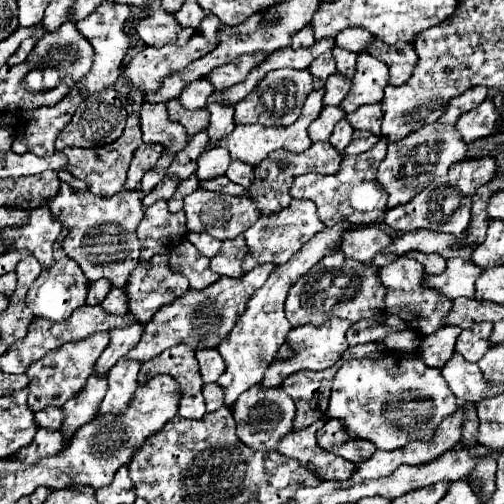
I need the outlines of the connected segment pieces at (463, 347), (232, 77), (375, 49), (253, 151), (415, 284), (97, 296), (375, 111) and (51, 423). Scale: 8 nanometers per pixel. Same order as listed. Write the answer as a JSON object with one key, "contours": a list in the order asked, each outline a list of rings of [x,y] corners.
{"contours":[[[[478,323],[470,329],[464,329],[456,341],[456,353],[460,353],[466,361],[478,363],[478,359],[482,359],[482,355],[486,355],[486,351],[492,347],[490,343],[490,331],[492,331],[492,323]]],[[[254,53],[254,55],[238,57],[236,61],[230,61],[222,67],[214,67],[214,71],[210,71],[210,75],[206,75],[206,79],[214,85],[216,91],[228,89],[228,87],[240,83],[242,79],[246,79],[250,69],[254,69],[258,63],[262,63],[264,57],[266,57],[266,53]]],[[[376,39],[376,43],[368,47],[368,53],[388,65],[388,69],[390,69],[388,83],[390,85],[406,83],[406,79],[410,79],[412,69],[418,61],[414,45],[410,45],[410,43],[396,43],[394,47],[386,47],[386,43]]],[[[314,89],[306,97],[306,103],[302,107],[302,113],[300,113],[298,121],[292,123],[290,127],[270,129],[270,127],[264,127],[264,125],[236,125],[236,129],[226,139],[222,139],[218,145],[220,147],[226,147],[230,151],[230,159],[238,159],[238,161],[250,163],[252,167],[256,167],[256,163],[262,163],[268,157],[268,153],[272,153],[276,149],[286,149],[286,151],[302,153],[302,151],[306,151],[312,145],[312,141],[308,137],[308,127],[310,127],[310,123],[322,111],[322,95],[324,95],[324,89]]],[[[406,255],[380,269],[380,281],[386,287],[388,315],[398,315],[404,323],[426,337],[434,335],[446,325],[446,313],[450,313],[452,299],[446,299],[446,295],[438,295],[438,291],[430,291],[430,287],[422,287],[422,275],[426,275],[426,271],[422,271],[422,265],[414,259],[408,259]]],[[[98,279],[98,281],[94,281],[94,283],[88,287],[88,299],[86,299],[86,303],[88,303],[88,305],[98,305],[98,303],[110,293],[110,289],[112,289],[112,283],[110,283],[108,279]]],[[[380,103],[360,107],[352,115],[346,115],[346,119],[350,121],[350,125],[354,129],[370,131],[370,133],[374,133],[374,135],[380,137],[380,123],[382,123],[382,107],[380,107]]],[[[46,407],[44,411],[34,413],[34,421],[36,421],[40,427],[60,429],[60,427],[62,427],[62,407]]]]}

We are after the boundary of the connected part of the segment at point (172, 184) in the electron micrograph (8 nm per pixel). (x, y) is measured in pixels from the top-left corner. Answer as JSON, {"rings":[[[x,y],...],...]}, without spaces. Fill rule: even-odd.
{"rings":[[[164,177],[164,179],[154,187],[154,191],[150,191],[150,193],[144,195],[142,205],[144,205],[144,207],[150,207],[150,205],[154,205],[154,203],[160,201],[160,199],[166,199],[166,201],[168,201],[168,199],[174,195],[176,187],[178,187],[178,181],[176,181],[176,179]]]}

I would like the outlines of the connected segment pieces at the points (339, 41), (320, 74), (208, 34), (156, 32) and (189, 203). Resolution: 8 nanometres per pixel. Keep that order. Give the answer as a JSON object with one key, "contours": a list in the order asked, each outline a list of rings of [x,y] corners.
{"contours":[[[[350,29],[350,31],[342,31],[338,37],[336,37],[336,45],[342,47],[342,49],[348,49],[348,51],[354,51],[354,53],[360,53],[360,51],[366,51],[366,47],[372,41],[374,37],[368,33],[368,31],[362,31],[362,29]]],[[[328,51],[328,53],[320,55],[318,59],[314,59],[314,61],[310,63],[308,71],[310,71],[314,77],[322,79],[322,81],[326,81],[330,75],[334,75],[334,73],[336,73],[336,63],[334,63],[332,53]]],[[[206,15],[200,23],[200,27],[196,29],[196,35],[204,37],[208,43],[214,43],[218,39],[218,27],[220,27],[220,19],[214,15]]],[[[164,9],[152,11],[146,19],[142,19],[136,25],[136,31],[146,45],[156,45],[156,47],[162,47],[166,43],[182,45],[188,43],[188,39],[192,37],[192,31],[182,29],[180,23],[174,19],[174,15],[166,13]]],[[[198,187],[194,193],[190,193],[184,199],[184,213],[186,213],[188,231],[208,233],[222,241],[238,237],[240,233],[246,231],[246,227],[250,227],[260,217],[260,211],[254,207],[254,201],[250,199],[248,193],[244,193],[240,197],[232,197],[232,195],[224,195],[224,193],[206,191],[202,187]]]]}

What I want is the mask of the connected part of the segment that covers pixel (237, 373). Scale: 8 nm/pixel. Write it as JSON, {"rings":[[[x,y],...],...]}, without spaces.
{"rings":[[[338,223],[334,227],[324,227],[314,239],[310,239],[310,243],[306,243],[306,247],[302,247],[302,251],[298,251],[298,255],[292,255],[286,265],[276,267],[270,273],[264,287],[254,291],[254,295],[250,297],[250,301],[246,305],[246,311],[240,315],[240,319],[234,325],[234,329],[230,331],[230,335],[218,345],[218,351],[226,363],[226,371],[220,375],[220,379],[216,383],[226,389],[226,395],[224,395],[226,407],[232,407],[240,393],[244,393],[246,389],[250,389],[252,385],[262,381],[266,367],[270,367],[270,363],[276,357],[278,347],[286,341],[286,335],[292,329],[284,315],[284,301],[286,301],[290,287],[298,281],[298,277],[302,273],[306,273],[310,267],[314,267],[322,257],[336,253],[338,243],[342,241],[344,231],[348,231],[348,229],[352,229],[350,223]]]}

